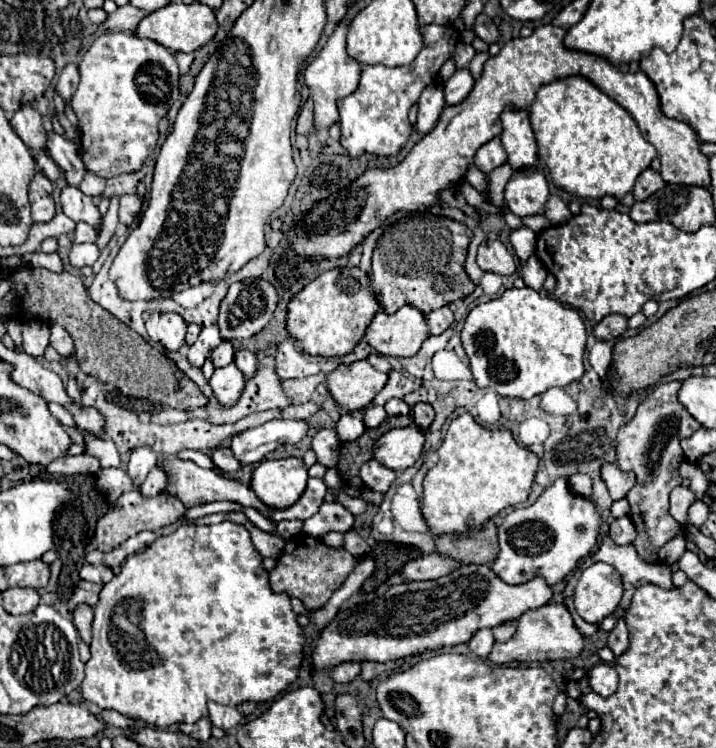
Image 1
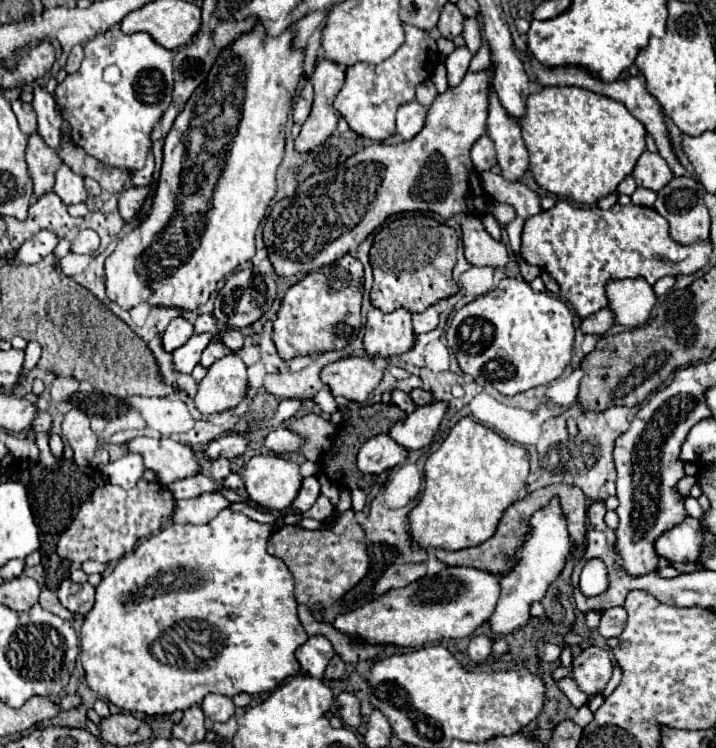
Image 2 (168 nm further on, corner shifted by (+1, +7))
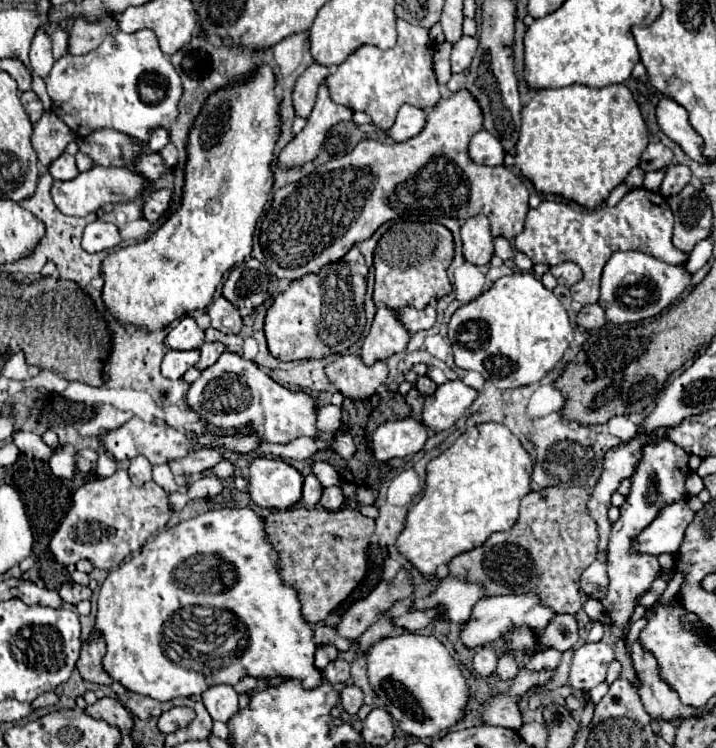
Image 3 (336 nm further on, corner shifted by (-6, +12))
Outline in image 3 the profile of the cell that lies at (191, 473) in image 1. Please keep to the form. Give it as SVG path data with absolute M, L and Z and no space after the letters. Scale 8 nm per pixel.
M133 416L121 428L103 434L101 440L107 446L107 452L111 456L115 456L115 460L127 460L127 458L131 460L131 458L143 454L151 464L169 464L173 460L185 458L189 454L189 450L191 450L191 440L185 434L181 434L175 428L169 428L169 426L159 426L159 424L143 422L137 416Z

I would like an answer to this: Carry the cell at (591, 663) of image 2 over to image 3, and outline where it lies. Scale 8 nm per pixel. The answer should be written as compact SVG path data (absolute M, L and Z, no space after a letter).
M587 642L579 646L573 654L573 664L569 672L569 686L573 690L591 690L605 682L609 664L615 660L615 652L605 642Z

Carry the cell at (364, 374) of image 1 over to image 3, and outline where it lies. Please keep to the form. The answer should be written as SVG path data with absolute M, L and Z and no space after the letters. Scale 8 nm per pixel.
M357 354L339 356L325 368L325 374L335 388L353 400L365 400L373 396L375 390L385 382L387 372L389 368L383 360L367 366Z

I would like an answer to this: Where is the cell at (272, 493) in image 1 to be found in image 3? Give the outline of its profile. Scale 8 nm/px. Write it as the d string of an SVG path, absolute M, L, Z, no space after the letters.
M257 456L249 466L249 494L261 508L287 510L301 500L303 474L283 460Z

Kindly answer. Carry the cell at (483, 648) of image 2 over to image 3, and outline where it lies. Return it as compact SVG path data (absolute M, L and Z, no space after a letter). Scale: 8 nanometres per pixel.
M487 644L481 648L475 648L473 656L473 668L479 676L491 676L497 666L497 652Z

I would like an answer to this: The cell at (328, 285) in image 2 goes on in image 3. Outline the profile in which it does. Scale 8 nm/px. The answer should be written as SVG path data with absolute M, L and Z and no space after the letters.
M353 246L341 260L327 264L321 272L303 276L281 292L265 318L265 336L269 352L279 360L325 358L329 354L343 354L353 346L365 328L365 284L367 264L359 248Z

